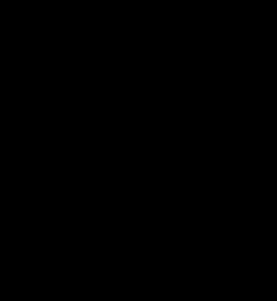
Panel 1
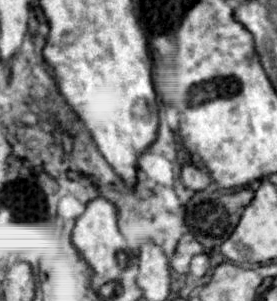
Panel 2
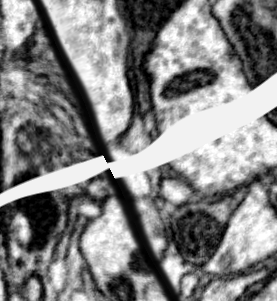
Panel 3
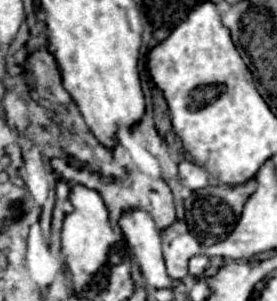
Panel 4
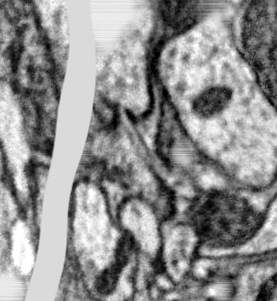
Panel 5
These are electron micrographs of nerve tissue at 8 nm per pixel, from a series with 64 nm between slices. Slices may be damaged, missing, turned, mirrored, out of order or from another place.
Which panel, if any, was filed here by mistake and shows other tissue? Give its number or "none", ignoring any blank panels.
none

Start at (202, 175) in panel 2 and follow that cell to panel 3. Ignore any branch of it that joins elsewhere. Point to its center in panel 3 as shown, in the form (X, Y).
(174, 191)

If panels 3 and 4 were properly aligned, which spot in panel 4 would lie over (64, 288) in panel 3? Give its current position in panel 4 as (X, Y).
(48, 287)

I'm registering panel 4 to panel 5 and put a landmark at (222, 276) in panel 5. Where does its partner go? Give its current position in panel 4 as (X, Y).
(212, 275)

